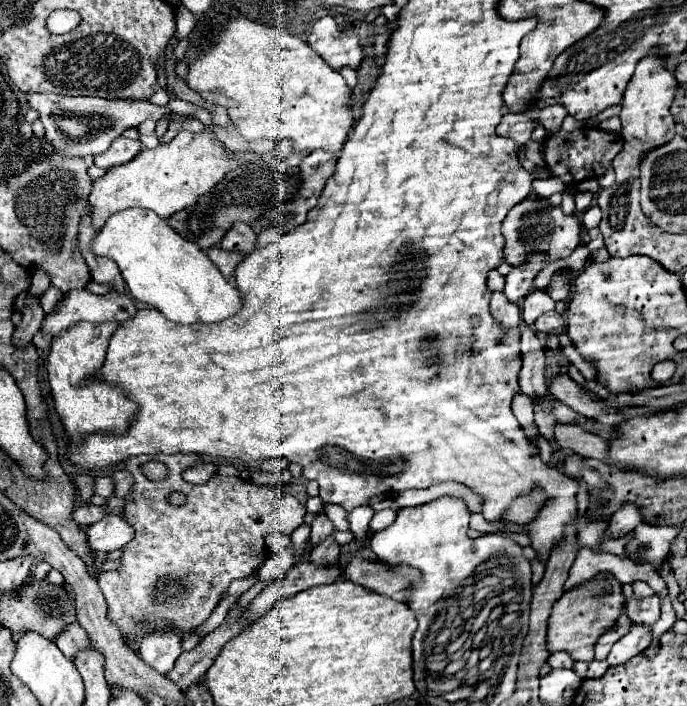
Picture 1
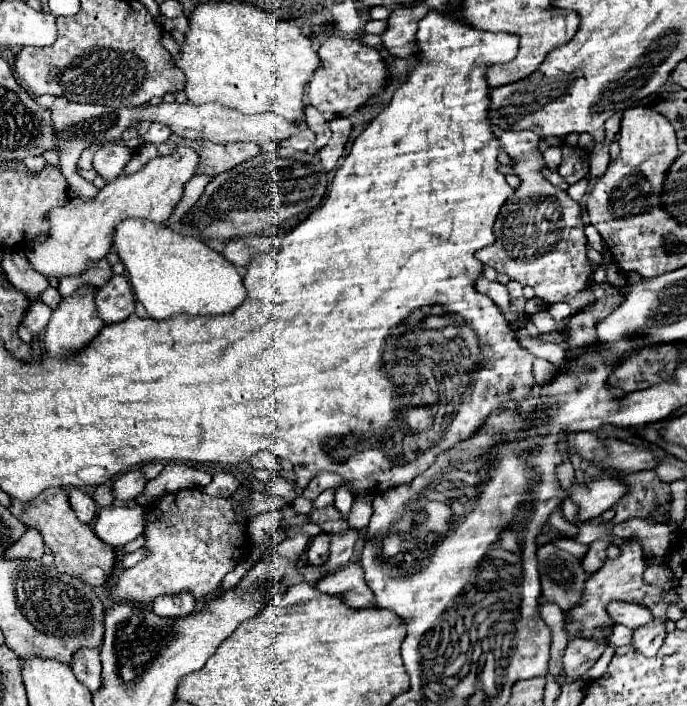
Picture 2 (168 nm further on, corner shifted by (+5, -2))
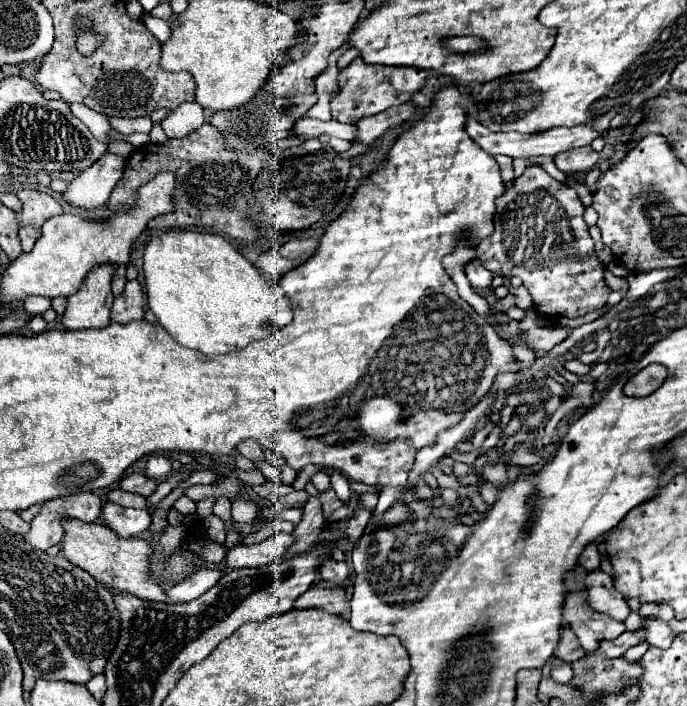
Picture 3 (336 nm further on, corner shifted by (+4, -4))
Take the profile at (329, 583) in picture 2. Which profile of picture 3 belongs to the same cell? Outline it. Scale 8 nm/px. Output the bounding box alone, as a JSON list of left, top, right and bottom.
[293,586,349,614]

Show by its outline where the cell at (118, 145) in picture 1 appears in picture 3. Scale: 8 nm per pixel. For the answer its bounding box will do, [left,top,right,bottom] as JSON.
[63,154,125,210]

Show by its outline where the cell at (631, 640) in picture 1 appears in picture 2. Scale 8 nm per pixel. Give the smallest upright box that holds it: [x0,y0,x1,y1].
[632,620,666,656]

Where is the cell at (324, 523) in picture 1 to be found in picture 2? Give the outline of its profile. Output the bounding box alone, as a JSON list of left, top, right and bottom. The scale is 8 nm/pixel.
[306,534,330,564]

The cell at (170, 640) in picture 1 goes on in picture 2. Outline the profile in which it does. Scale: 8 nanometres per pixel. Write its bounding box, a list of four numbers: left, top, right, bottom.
[152,596,194,618]

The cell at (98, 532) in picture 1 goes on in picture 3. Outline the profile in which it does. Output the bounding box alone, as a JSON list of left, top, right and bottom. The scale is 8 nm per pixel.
[103,502,151,538]

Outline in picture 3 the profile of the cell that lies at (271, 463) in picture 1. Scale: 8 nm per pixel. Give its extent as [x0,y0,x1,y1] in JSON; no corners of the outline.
[237,440,265,462]

